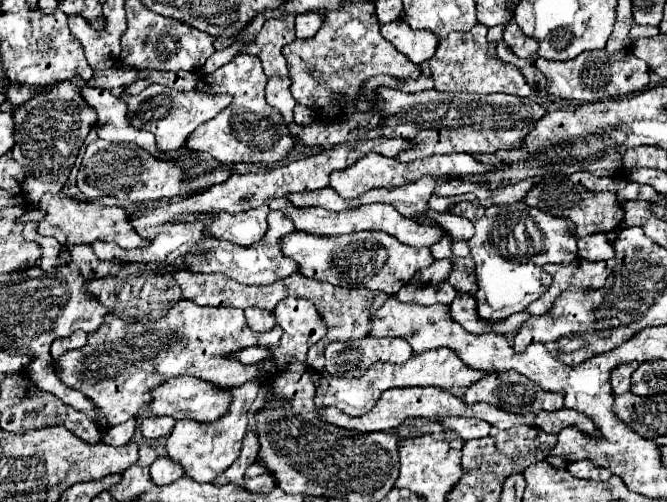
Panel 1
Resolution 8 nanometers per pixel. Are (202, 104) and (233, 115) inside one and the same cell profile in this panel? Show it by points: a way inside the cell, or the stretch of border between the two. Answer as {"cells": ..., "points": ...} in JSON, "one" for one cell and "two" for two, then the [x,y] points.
{"cells":"two","points":[[184,148],[186,140],[197,127],[214,119],[232,101],[232,96],[227,94],[207,95],[206,93],[199,93],[194,90]]}

